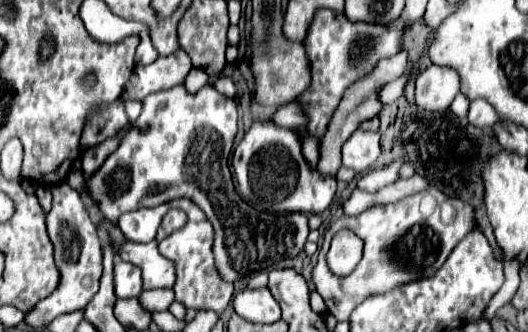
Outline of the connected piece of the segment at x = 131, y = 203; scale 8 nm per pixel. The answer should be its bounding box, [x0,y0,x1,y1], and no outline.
[84,84,308,282]

